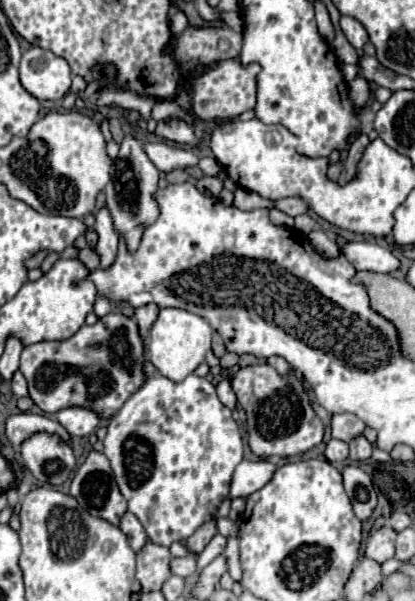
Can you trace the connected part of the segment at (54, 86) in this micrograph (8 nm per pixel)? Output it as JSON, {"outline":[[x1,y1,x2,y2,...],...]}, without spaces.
{"outline":[[25,50,19,74,23,88,37,100,61,100,71,88,69,64,49,50]]}

